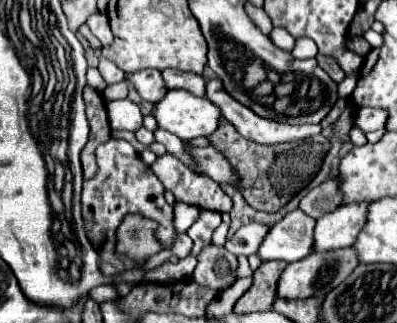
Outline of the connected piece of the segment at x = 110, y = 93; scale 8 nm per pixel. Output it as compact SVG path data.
M121 81L121 83L117 83L117 85L107 85L107 89L103 91L103 97L105 97L107 101L127 97L127 83Z

